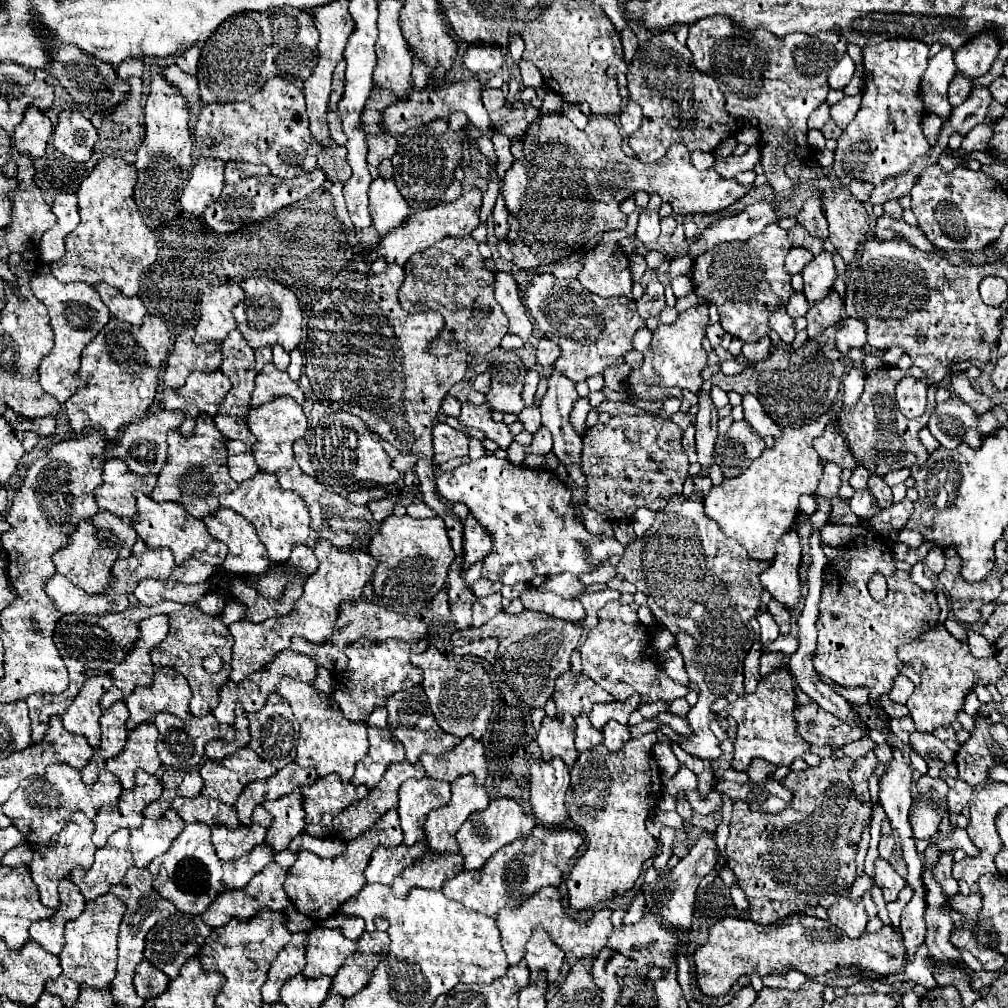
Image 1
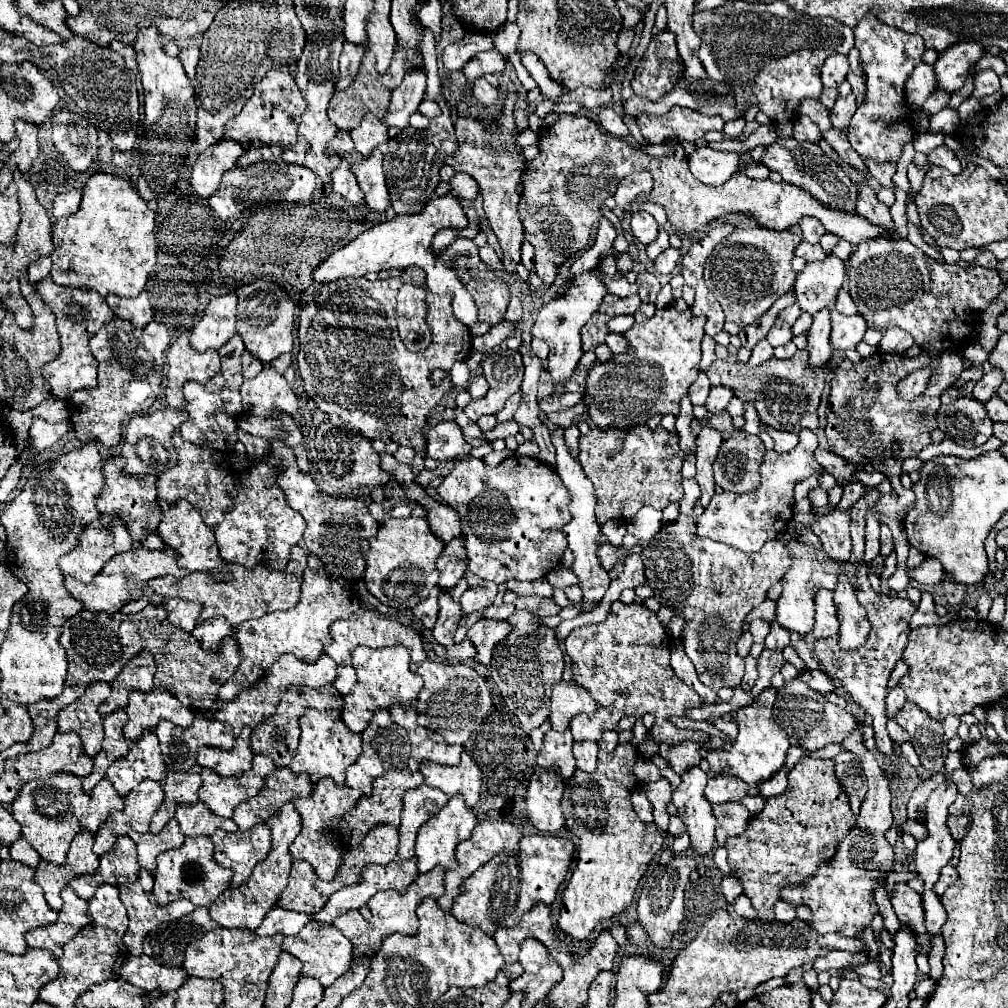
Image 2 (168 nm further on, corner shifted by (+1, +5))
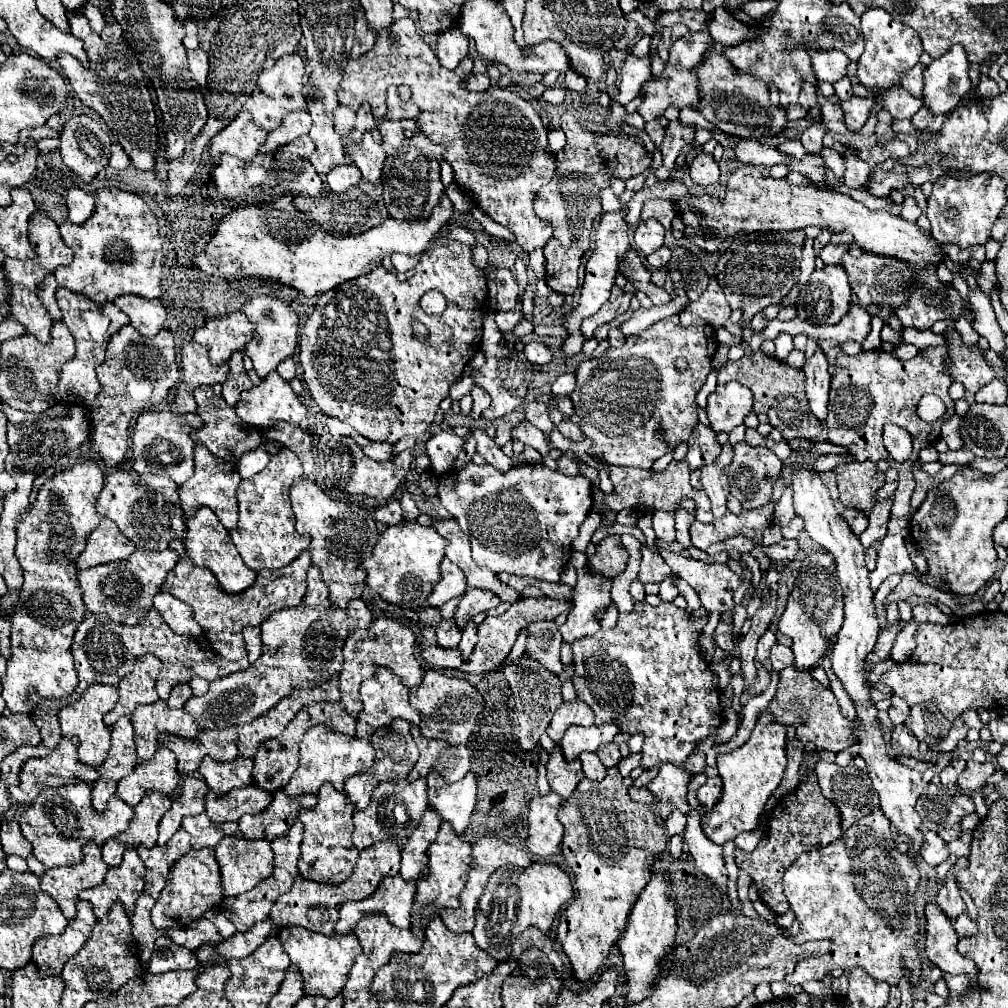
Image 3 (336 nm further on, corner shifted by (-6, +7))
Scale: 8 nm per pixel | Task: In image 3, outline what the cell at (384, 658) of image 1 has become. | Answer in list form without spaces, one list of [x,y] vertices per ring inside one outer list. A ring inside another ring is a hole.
[[[380,669],[376,677],[364,681],[360,695],[364,709],[356,721],[356,737],[368,739],[378,727],[390,727],[394,719],[406,719],[412,725],[420,723],[420,713],[410,707],[410,689],[400,685],[400,677],[392,677],[388,669]]]

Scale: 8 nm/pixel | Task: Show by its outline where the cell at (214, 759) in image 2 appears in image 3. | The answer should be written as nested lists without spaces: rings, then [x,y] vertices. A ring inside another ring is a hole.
[[[204,757],[198,771],[208,789],[216,795],[226,795],[230,789],[252,783],[252,761],[244,761],[242,757],[230,763],[216,763],[210,757]]]

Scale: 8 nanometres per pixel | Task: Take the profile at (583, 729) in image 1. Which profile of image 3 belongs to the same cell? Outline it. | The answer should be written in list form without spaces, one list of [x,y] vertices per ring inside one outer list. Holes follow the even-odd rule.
[[[582,753],[580,763],[582,763],[582,771],[588,779],[602,781],[606,777],[606,769],[604,769],[604,765],[600,765],[600,759],[594,753]]]

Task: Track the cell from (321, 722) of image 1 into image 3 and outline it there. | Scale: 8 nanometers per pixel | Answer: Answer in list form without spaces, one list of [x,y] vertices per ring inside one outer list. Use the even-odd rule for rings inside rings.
[[[314,725],[304,733],[300,741],[300,767],[294,771],[292,779],[284,787],[288,797],[298,795],[316,795],[322,783],[332,783],[338,791],[344,791],[344,783],[348,777],[356,773],[366,773],[374,763],[374,749],[366,739],[348,741],[340,737],[340,733],[332,733],[332,729],[324,729],[324,725]]]

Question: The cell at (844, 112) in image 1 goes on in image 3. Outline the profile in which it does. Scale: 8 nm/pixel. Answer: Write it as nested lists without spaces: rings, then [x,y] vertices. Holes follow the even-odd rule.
[[[852,97],[848,101],[842,101],[842,111],[844,111],[848,131],[858,133],[868,121],[874,105],[876,105],[874,97]]]

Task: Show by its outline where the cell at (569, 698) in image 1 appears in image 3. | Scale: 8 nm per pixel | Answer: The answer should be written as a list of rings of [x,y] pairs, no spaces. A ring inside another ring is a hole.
[[[574,699],[570,703],[562,703],[560,709],[556,709],[550,727],[546,729],[546,735],[552,741],[560,741],[560,737],[566,733],[566,729],[570,725],[582,725],[582,727],[590,727],[594,725],[594,717],[592,717],[592,709],[588,709],[582,701]]]

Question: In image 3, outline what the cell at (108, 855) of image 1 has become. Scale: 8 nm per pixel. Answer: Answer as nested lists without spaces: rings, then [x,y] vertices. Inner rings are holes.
[[[134,847],[126,849],[122,865],[118,865],[116,869],[108,869],[104,885],[98,885],[96,889],[80,891],[80,899],[92,905],[96,919],[102,919],[116,901],[122,903],[124,913],[130,917],[134,913],[136,899],[142,893],[144,873],[146,867],[138,859],[136,849]]]

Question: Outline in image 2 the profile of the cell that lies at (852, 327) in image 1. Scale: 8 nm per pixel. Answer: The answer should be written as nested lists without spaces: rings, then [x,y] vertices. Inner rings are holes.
[[[833,309],[831,313],[831,345],[835,349],[855,349],[867,331],[865,319],[861,315],[841,315]]]

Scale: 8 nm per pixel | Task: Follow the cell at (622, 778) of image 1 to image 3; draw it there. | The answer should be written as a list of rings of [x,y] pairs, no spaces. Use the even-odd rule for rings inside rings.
[[[608,769],[604,781],[584,781],[576,793],[560,807],[558,819],[564,825],[562,855],[574,875],[574,897],[560,913],[558,941],[570,959],[572,975],[588,983],[616,941],[626,929],[628,913],[640,891],[650,881],[650,865],[668,845],[668,835],[656,823],[648,805],[634,803],[618,769]]]

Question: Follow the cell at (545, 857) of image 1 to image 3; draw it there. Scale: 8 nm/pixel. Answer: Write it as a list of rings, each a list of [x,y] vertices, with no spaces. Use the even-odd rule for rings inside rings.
[[[532,863],[526,869],[500,867],[488,881],[484,895],[476,909],[476,927],[472,931],[476,945],[484,949],[492,959],[504,963],[512,957],[512,941],[528,927],[538,927],[548,933],[556,913],[574,895],[570,877],[558,867],[548,863]]]

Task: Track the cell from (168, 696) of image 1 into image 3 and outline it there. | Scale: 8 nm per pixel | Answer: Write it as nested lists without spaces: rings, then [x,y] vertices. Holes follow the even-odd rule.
[[[156,701],[152,705],[138,705],[132,715],[132,725],[136,731],[136,755],[140,761],[150,761],[158,751],[158,735],[170,733],[182,739],[194,739],[198,727],[184,713],[184,709],[170,709],[166,701]]]

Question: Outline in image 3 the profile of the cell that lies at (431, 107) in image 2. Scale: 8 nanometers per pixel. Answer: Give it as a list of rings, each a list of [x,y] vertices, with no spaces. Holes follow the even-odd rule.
[[[390,87],[388,89],[388,97],[386,97],[386,115],[380,119],[414,119],[420,111],[416,109],[416,105],[412,105],[412,101],[404,101],[400,99],[400,93],[396,91],[398,87]]]

